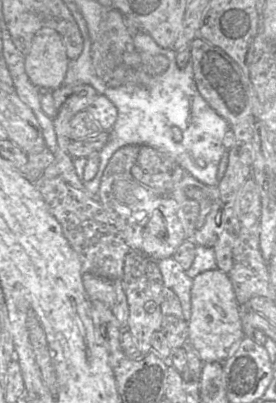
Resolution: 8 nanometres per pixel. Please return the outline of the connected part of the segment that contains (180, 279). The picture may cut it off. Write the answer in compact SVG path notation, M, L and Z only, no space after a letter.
M164 258L157 261L164 285L172 289L178 296L183 316L188 322L191 317L191 289L193 278L189 277L174 258Z

